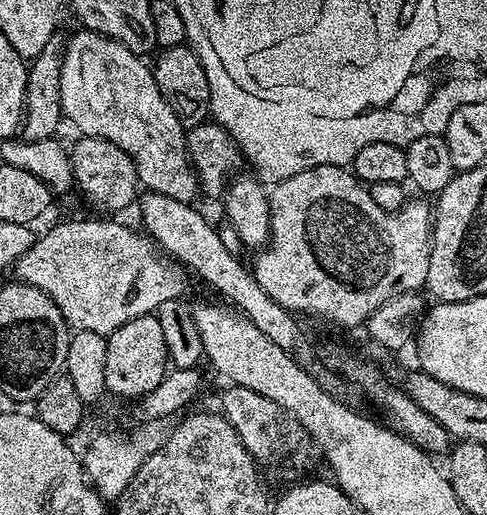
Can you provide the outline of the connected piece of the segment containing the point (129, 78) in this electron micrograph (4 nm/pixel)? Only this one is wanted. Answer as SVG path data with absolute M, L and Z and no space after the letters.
M79 30L72 40L66 41L61 66L61 106L64 117L72 120L82 135L100 136L130 154L144 189L188 202L201 192L201 181L187 158L183 123L161 98L152 65L121 42L86 30Z

